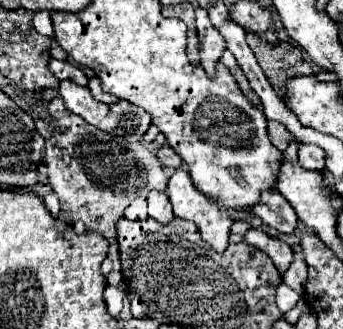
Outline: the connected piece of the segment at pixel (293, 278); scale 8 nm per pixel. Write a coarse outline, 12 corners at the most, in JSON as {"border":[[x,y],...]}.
{"border":[[301,244],[291,246],[295,258],[283,282],[293,290],[303,292],[307,280],[307,264]]}

